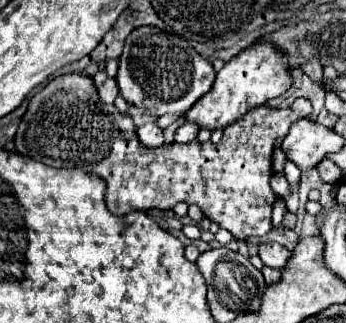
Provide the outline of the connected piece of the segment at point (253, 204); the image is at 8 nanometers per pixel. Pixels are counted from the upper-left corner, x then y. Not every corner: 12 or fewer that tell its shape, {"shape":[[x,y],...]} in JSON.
{"shape":[[92,77],[38,91],[16,151],[106,183],[114,215],[186,201],[236,239],[272,229],[276,139],[258,107],[220,143],[146,149]]}

